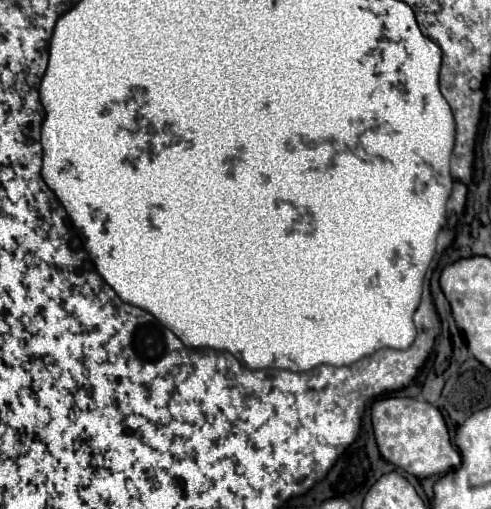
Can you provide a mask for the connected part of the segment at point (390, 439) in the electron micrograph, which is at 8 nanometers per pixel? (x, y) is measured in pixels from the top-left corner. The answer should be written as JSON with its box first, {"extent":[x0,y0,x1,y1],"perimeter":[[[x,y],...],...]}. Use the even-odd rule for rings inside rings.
{"extent":[372,396,460,478],"perimeter":[[[390,396],[372,404],[372,426],[384,460],[404,468],[416,478],[446,474],[460,466],[460,452],[452,448],[446,422],[436,406],[426,400]]]}

